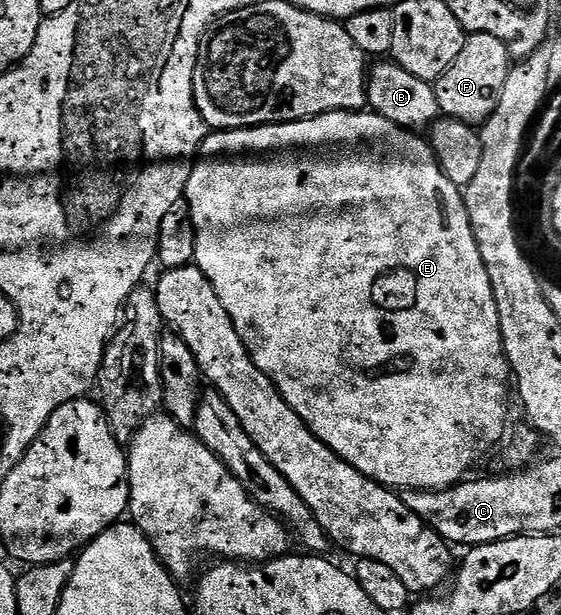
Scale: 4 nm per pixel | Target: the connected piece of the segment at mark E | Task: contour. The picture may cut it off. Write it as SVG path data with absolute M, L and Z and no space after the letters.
M359 110L356 112L319 112L316 116L308 116L304 120L290 120L286 124L262 124L258 128L244 128L241 130L218 130L207 135L200 149L201 155L210 156L193 165L190 177L186 180L184 199L190 207L190 217L194 223L196 234L196 254L194 264L212 282L216 290L216 298L228 310L228 318L232 318L232 326L236 326L236 334L240 334L240 342L248 350L252 362L265 376L278 387L278 393L292 406L294 413L310 428L310 433L320 442L324 442L344 462L348 462L360 474L391 490L405 490L408 488L423 488L436 490L437 488L451 488L467 475L466 472L473 464L478 464L502 439L506 436L506 415L510 412L510 396L512 400L512 373L510 363L502 352L500 338L500 318L496 310L496 302L492 294L492 282L488 282L488 270L484 270L484 258L480 258L480 250L476 238L472 234L472 226L468 218L466 201L463 193L443 174L434 157L429 143L425 139L417 140L413 131L396 126L388 122L388 118L379 116L373 110Z

